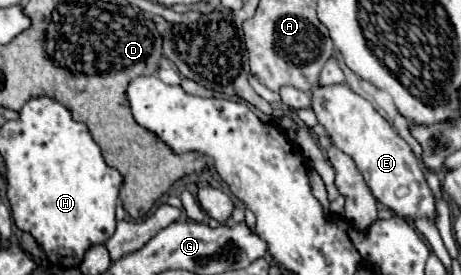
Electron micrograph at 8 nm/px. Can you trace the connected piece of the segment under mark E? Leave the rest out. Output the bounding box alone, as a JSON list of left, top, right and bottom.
[313,84,435,222]

